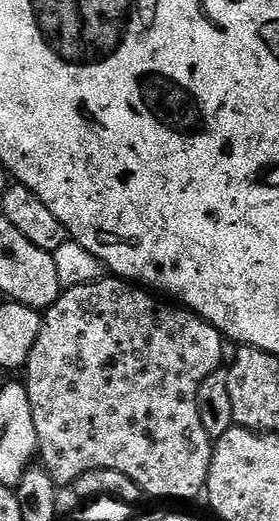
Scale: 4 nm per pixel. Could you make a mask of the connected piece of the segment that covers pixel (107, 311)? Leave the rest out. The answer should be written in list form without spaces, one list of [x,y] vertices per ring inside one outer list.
[[[104,278],[95,280],[92,284],[62,289],[57,302],[53,302],[53,306],[42,313],[41,334],[37,334],[33,354],[29,354],[29,362],[25,369],[27,375],[25,383],[29,394],[29,406],[33,410],[33,426],[37,426],[39,443],[37,456],[42,468],[47,471],[55,485],[73,486],[77,478],[81,478],[81,474],[89,474],[89,470],[121,470],[121,474],[129,474],[129,478],[133,478],[133,482],[137,482],[139,489],[148,497],[160,496],[163,500],[191,500],[198,492],[200,495],[206,489],[213,441],[209,438],[209,434],[205,434],[205,426],[201,426],[201,414],[197,414],[197,390],[201,390],[201,382],[205,382],[209,374],[220,371],[223,364],[221,350],[225,337],[208,320],[202,320],[190,308],[176,306],[162,299],[154,300],[154,298],[159,299],[148,289],[130,280]]]

